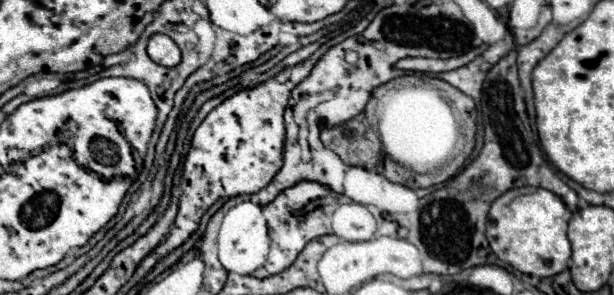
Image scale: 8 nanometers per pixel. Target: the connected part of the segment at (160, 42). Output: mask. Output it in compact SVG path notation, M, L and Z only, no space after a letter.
M154 34L148 42L148 56L166 68L174 68L176 64L180 64L180 48L176 46L176 42L166 36L166 34Z

